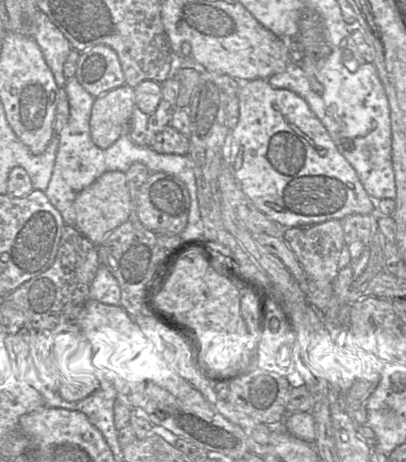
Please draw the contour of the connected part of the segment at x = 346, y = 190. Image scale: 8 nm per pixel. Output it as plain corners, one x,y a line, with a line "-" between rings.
267,80
240,81
239,118
222,148
225,165
255,207
283,228
305,227
376,211
358,175
338,151
327,129
305,100
286,89
275,89

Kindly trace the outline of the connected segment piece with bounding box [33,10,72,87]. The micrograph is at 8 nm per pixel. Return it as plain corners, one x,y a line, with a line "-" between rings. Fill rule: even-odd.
41,10
38,12
37,29
33,38
39,45
58,87
64,87
67,78
64,75
63,67
72,51
70,42

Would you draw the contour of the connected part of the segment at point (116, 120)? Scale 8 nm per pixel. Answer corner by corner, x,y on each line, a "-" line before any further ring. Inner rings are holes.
124,84
95,98
90,133
93,142
102,149
109,148
127,131
136,106
134,89

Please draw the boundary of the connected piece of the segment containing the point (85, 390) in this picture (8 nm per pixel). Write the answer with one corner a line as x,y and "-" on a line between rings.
61,332
54,337
59,371
59,394
68,401
79,401
98,389
99,369
92,363
92,346
82,335

